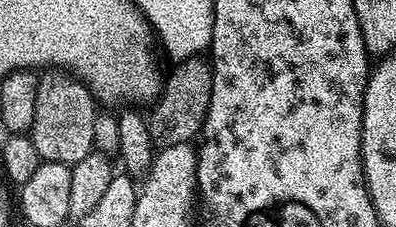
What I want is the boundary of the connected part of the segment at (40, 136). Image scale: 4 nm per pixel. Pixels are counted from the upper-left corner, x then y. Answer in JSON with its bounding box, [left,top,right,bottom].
[30,68,98,165]

